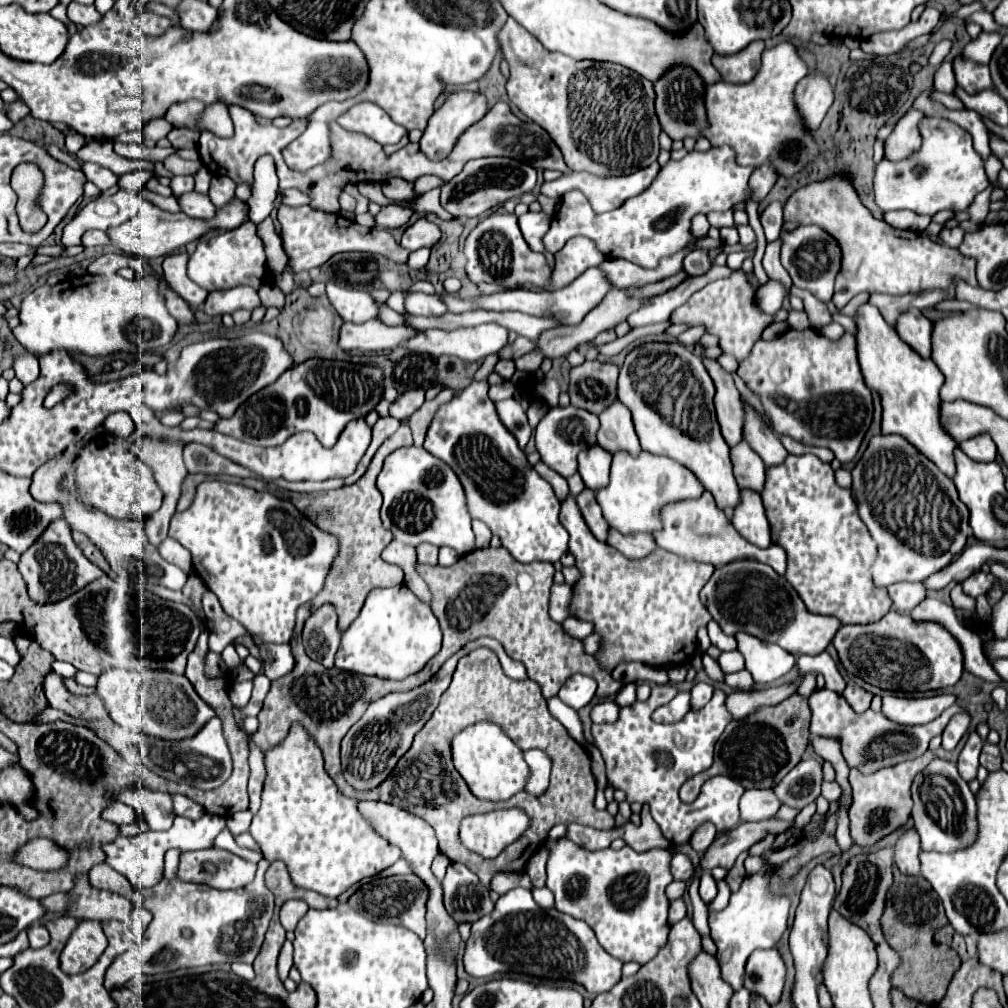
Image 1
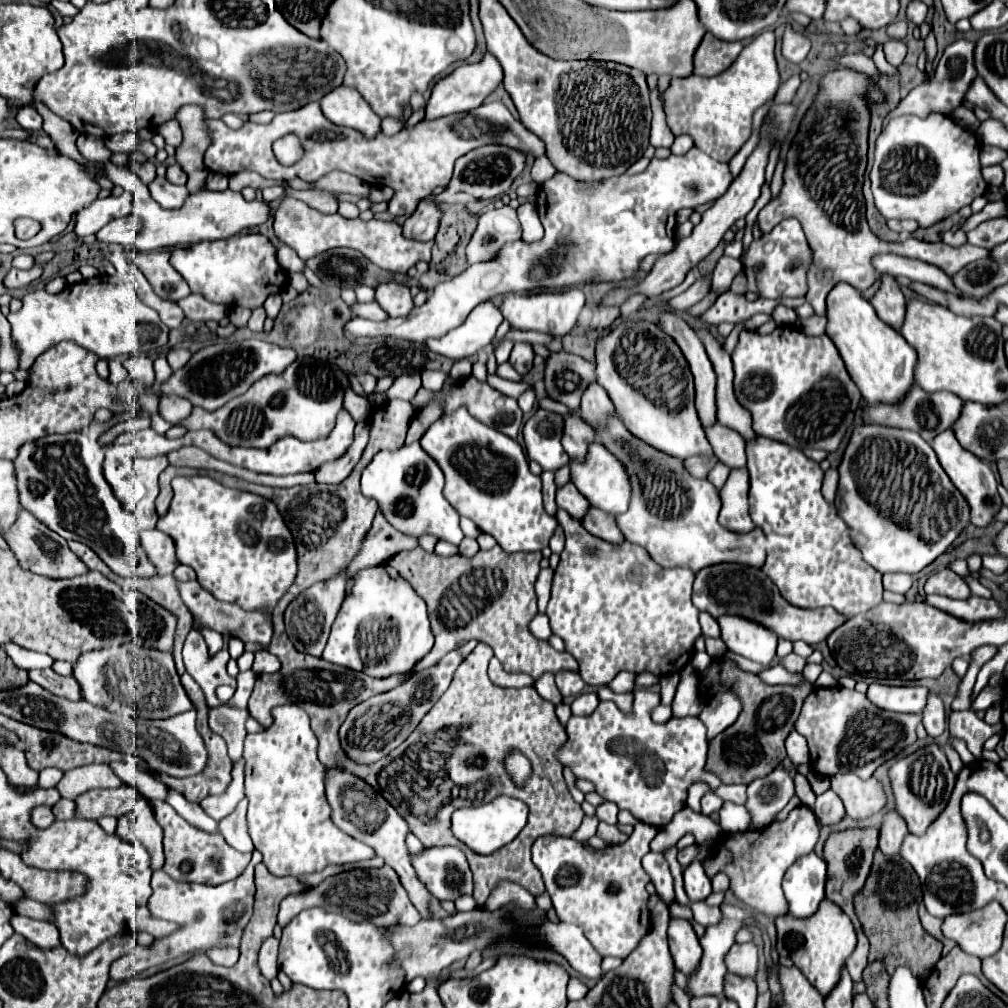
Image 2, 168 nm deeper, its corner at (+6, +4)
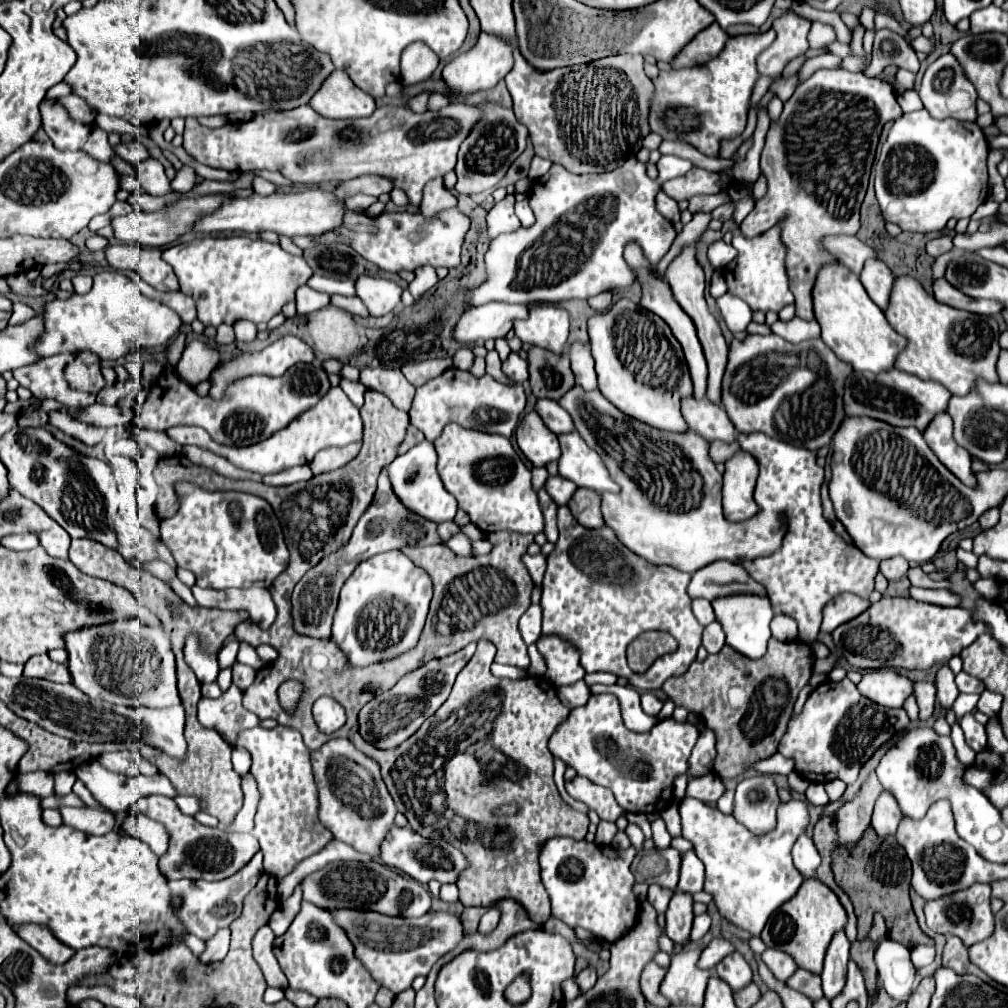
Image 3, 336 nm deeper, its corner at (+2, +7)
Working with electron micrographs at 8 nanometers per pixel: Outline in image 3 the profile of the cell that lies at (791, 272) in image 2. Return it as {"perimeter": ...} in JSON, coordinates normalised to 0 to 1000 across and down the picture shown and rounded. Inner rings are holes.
{"perimeter":[[[774,223],[752,235],[738,235],[734,229],[728,229],[726,243],[732,247],[732,255],[726,263],[722,263],[722,291],[738,297],[746,309],[774,309],[778,303],[788,301],[788,293],[782,285],[780,243],[776,241]]]}

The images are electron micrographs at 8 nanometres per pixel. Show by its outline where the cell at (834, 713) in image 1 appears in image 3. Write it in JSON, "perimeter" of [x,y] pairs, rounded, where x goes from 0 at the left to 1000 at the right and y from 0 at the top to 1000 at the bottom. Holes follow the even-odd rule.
{"perimeter":[[[843,674],[831,678],[817,676],[812,680],[796,707],[784,713],[782,725],[776,731],[772,745],[790,755],[790,767],[804,777],[821,777],[833,773],[847,777],[855,759],[887,729],[901,723],[903,713],[897,703],[883,703],[859,693]]]}

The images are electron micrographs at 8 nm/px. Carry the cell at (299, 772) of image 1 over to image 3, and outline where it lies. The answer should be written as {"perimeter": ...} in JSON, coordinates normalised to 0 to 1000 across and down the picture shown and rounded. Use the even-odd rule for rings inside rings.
{"perimeter":[[[280,719],[272,723],[252,721],[240,725],[234,739],[246,743],[250,749],[248,767],[258,785],[252,830],[258,834],[258,844],[262,846],[262,864],[282,872],[300,852],[319,844],[323,836],[331,834],[331,828],[327,828],[315,813],[315,781],[312,777],[308,743],[302,739],[296,723]]]}

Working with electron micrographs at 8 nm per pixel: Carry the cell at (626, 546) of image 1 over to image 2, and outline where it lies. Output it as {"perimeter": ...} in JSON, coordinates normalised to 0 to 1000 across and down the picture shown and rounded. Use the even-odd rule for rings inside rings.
{"perimeter":[[[589,502],[583,504],[583,508],[577,512],[575,520],[577,520],[585,530],[589,530],[589,532],[593,532],[593,534],[597,534],[597,536],[601,536],[601,538],[613,540],[613,538],[619,536],[619,534],[617,534],[617,528],[613,526],[613,522],[611,522],[611,518],[609,518],[609,512],[605,512],[605,510],[599,508],[599,506],[593,506],[593,504],[589,504]]]}

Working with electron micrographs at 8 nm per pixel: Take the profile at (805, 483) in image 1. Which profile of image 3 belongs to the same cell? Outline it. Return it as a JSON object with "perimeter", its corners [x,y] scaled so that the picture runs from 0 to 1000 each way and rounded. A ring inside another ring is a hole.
{"perimeter":[[[734,430],[732,439],[740,449],[750,453],[754,461],[754,473],[748,487],[750,501],[758,507],[770,507],[782,517],[776,543],[768,551],[738,557],[736,561],[760,582],[768,606],[788,612],[792,616],[794,634],[806,640],[813,626],[815,602],[823,594],[835,588],[847,588],[855,594],[863,594],[867,574],[871,570],[871,557],[841,541],[817,515],[813,495],[817,467],[812,463],[808,447],[776,439],[756,430]]]}

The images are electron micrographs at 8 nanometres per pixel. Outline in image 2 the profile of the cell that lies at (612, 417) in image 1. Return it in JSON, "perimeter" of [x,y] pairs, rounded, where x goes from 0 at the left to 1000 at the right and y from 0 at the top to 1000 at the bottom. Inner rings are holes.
{"perimeter":[[[587,379],[581,389],[577,391],[577,399],[575,399],[575,413],[585,419],[589,425],[593,421],[599,421],[603,413],[613,413],[601,387],[593,381],[593,379]]]}

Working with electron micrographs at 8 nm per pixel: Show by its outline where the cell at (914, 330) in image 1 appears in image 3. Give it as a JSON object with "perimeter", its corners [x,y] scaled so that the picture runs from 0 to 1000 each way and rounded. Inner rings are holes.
{"perimeter":[[[871,257],[859,259],[859,263],[853,271],[853,279],[855,279],[859,291],[863,293],[863,297],[877,309],[879,303],[883,301],[883,291],[885,291],[887,279],[889,279],[889,275],[881,267],[881,263]]]}

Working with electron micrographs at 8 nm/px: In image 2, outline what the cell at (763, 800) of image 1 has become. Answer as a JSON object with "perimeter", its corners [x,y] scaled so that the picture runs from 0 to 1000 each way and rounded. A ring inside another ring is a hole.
{"perimeter":[[[726,778],[726,780],[712,780],[708,784],[710,790],[714,790],[716,794],[724,794],[728,798],[738,798],[738,788],[740,788],[740,780],[732,780],[732,778]]]}

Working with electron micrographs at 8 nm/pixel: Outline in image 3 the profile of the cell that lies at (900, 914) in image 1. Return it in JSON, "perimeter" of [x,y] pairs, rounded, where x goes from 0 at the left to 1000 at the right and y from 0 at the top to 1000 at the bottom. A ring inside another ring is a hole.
{"perimeter":[[[861,822],[855,834],[847,840],[847,844],[843,846],[839,842],[827,844],[825,862],[829,876],[847,896],[847,904],[851,910],[851,932],[859,932],[867,914],[867,906],[875,906],[883,932],[893,934],[903,941],[911,938],[927,938],[927,932],[923,932],[911,920],[909,908],[905,904],[905,896],[903,896],[905,860],[903,860],[903,852],[899,850],[899,844],[889,836],[887,830],[871,830],[865,822]]]}

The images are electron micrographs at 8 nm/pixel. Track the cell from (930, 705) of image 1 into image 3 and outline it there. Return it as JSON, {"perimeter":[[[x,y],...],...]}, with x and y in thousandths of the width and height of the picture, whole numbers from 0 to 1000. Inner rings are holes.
{"perimeter":[[[883,664],[857,668],[851,684],[857,691],[877,701],[895,701],[897,695],[907,689],[907,678]]]}

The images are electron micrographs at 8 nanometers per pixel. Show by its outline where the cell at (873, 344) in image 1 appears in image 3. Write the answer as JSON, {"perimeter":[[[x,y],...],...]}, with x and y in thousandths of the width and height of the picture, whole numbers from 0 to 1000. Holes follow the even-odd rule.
{"perimeter":[[[823,263],[812,271],[808,283],[808,313],[815,324],[817,340],[835,358],[841,358],[847,368],[863,368],[871,372],[883,368],[889,354],[899,346],[899,336],[883,324],[877,309],[861,295],[851,273],[837,263]]]}

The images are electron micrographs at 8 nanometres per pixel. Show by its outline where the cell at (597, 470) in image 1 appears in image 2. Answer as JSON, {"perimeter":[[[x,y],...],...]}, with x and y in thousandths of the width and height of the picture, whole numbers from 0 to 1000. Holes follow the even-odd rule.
{"perimeter":[[[560,413],[558,444],[565,454],[579,454],[583,440],[589,437],[589,427],[573,413]]]}

